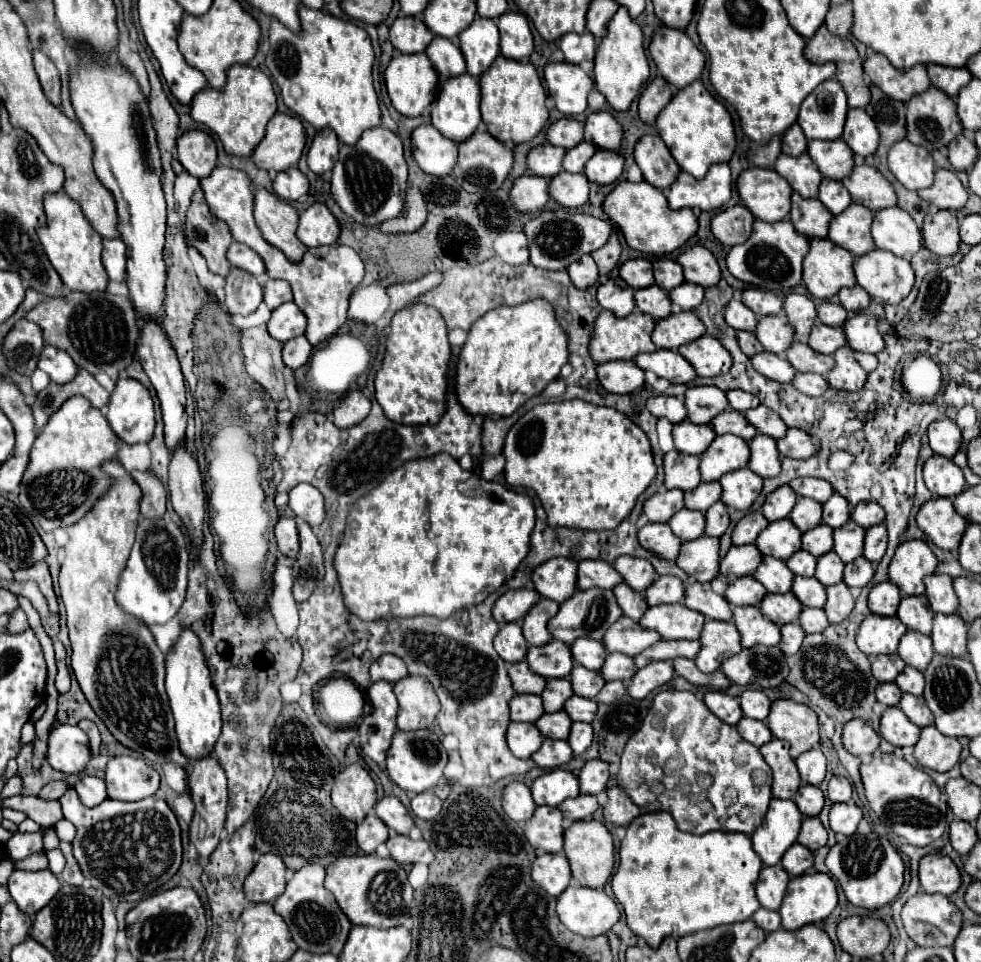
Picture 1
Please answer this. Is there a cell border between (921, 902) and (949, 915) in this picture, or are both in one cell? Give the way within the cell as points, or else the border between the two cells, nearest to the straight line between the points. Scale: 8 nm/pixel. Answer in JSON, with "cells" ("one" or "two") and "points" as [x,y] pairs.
{"cells":"one","points":[[936,911]]}

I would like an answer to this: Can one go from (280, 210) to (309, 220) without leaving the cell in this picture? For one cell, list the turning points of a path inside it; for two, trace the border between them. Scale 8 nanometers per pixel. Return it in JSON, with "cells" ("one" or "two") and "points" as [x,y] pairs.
{"cells":"two","points":[[300,212],[299,225],[297,228],[296,235],[298,236],[298,239],[300,239],[300,241],[304,243],[306,247],[309,248]]}

